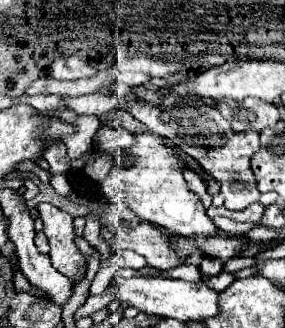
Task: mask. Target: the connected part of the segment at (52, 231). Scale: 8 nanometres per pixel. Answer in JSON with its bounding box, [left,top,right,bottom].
[37,202,87,282]

